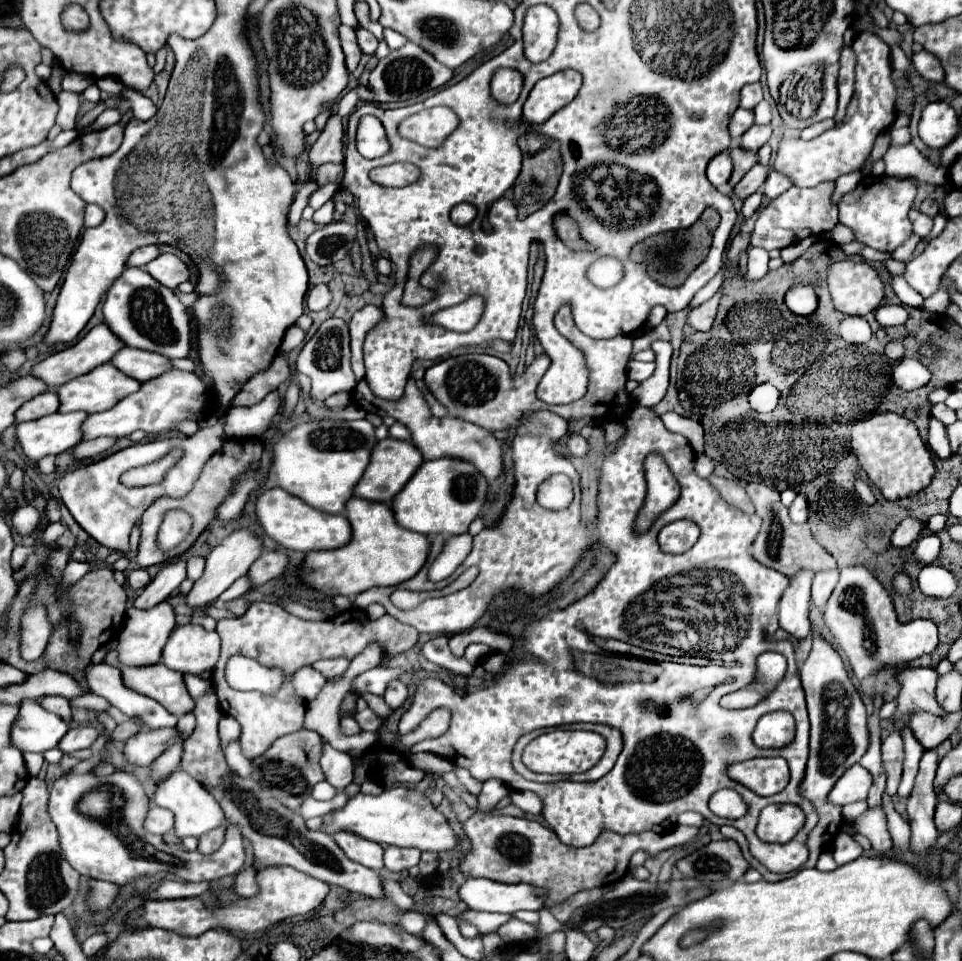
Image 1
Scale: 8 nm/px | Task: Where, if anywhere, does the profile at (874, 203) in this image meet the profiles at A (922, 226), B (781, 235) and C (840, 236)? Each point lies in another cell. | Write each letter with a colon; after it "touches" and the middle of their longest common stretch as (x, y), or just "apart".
A: touches (910, 219)
B: touches (837, 212)
C: touches (847, 229)

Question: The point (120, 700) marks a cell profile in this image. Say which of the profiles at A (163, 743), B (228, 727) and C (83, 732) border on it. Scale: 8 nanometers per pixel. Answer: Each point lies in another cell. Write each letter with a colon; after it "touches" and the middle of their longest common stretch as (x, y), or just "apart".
A: touches (159, 728)
B: apart
C: apart

